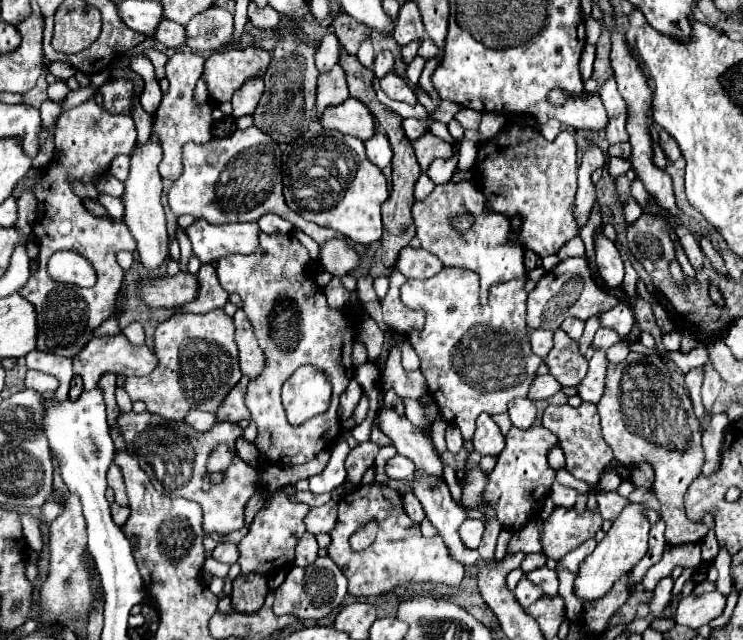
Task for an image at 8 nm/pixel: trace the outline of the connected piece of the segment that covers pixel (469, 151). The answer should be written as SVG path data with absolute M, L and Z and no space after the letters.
M463 139L460 143L457 168L459 171L469 171L471 163L476 160L478 143L471 139Z

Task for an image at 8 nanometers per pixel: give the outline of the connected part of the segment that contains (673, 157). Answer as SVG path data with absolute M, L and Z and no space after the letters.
M659 133L659 143L661 143L661 149L665 151L665 157L667 157L667 161L677 161L679 157L681 157L681 151L679 151L679 145L671 139L671 135L667 135L667 133Z

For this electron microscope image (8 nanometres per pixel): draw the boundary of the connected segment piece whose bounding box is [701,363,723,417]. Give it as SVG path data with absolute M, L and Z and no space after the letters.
M705 363L703 367L705 367L705 381L703 381L701 397L703 397L705 415L711 417L711 415L713 415L713 413L711 413L711 407L713 407L713 403L715 403L719 391L721 391L721 387L723 387L723 379L721 379L721 375L713 369L711 363Z

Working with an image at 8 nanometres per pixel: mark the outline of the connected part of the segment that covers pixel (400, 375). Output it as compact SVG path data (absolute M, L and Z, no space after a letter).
M392 347L383 371L383 391L387 389L393 389L399 397L411 397L411 399L419 399L421 395L427 393L425 377L419 371L413 373L403 371L401 352L396 347Z

